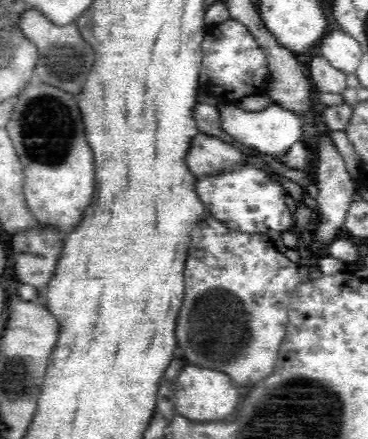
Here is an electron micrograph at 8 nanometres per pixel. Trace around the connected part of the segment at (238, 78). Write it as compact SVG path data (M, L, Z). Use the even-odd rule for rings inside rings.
M229 19L218 25L210 26L206 29L207 38L202 45L203 72L208 78L213 78L217 84L223 88L235 88L241 92L241 96L252 96L258 94L265 87L267 59L255 37L249 32L240 20Z

